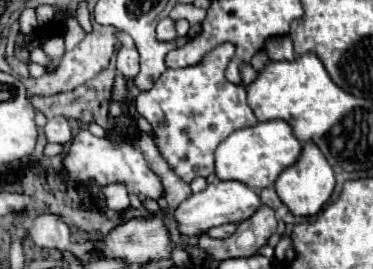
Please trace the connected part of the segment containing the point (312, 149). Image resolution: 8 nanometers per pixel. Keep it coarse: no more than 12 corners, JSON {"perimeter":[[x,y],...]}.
{"perimeter":[[313,141],[275,181],[293,215],[315,215],[335,187]]}

